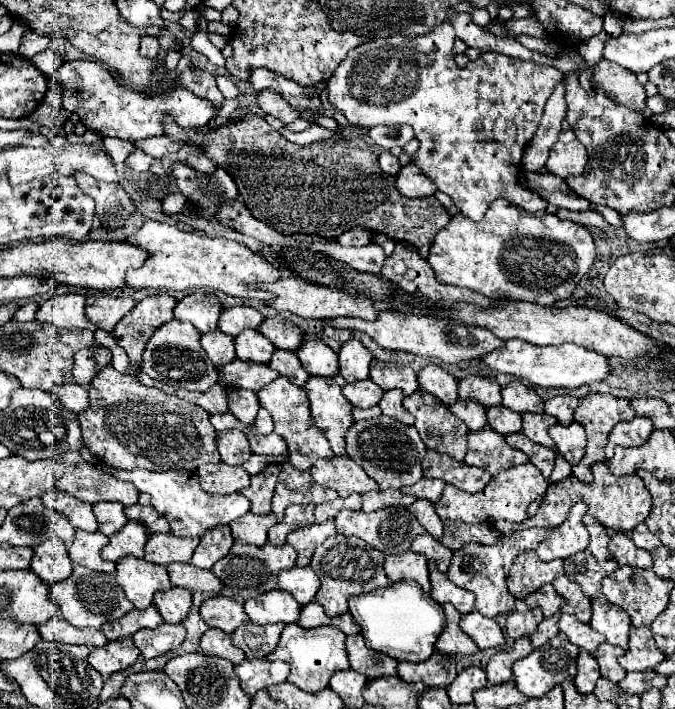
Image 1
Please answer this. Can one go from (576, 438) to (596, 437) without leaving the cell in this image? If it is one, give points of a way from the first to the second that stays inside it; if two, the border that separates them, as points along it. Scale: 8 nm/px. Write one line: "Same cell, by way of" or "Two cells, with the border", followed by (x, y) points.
Two cells, with the border (573, 467), (576, 466), (576, 464), (579, 464), (584, 459), (585, 449), (587, 446), (587, 434), (585, 428), (582, 426), (582, 424), (575, 421)

